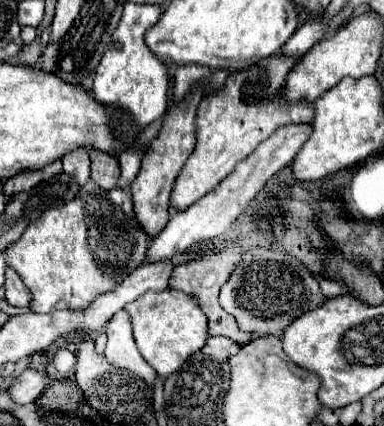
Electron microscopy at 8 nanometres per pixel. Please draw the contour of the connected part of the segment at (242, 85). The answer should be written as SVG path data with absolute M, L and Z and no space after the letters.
M271 55L271 59L261 59L255 67L233 73L225 91L217 91L201 99L195 115L197 145L171 191L173 209L185 211L195 201L211 193L227 175L233 173L239 161L251 155L257 145L269 139L279 127L309 123L313 119L313 105L301 103L301 107L283 107L283 103L279 103L279 87L283 87L287 71L291 71L297 61L299 57L287 61L281 55Z

